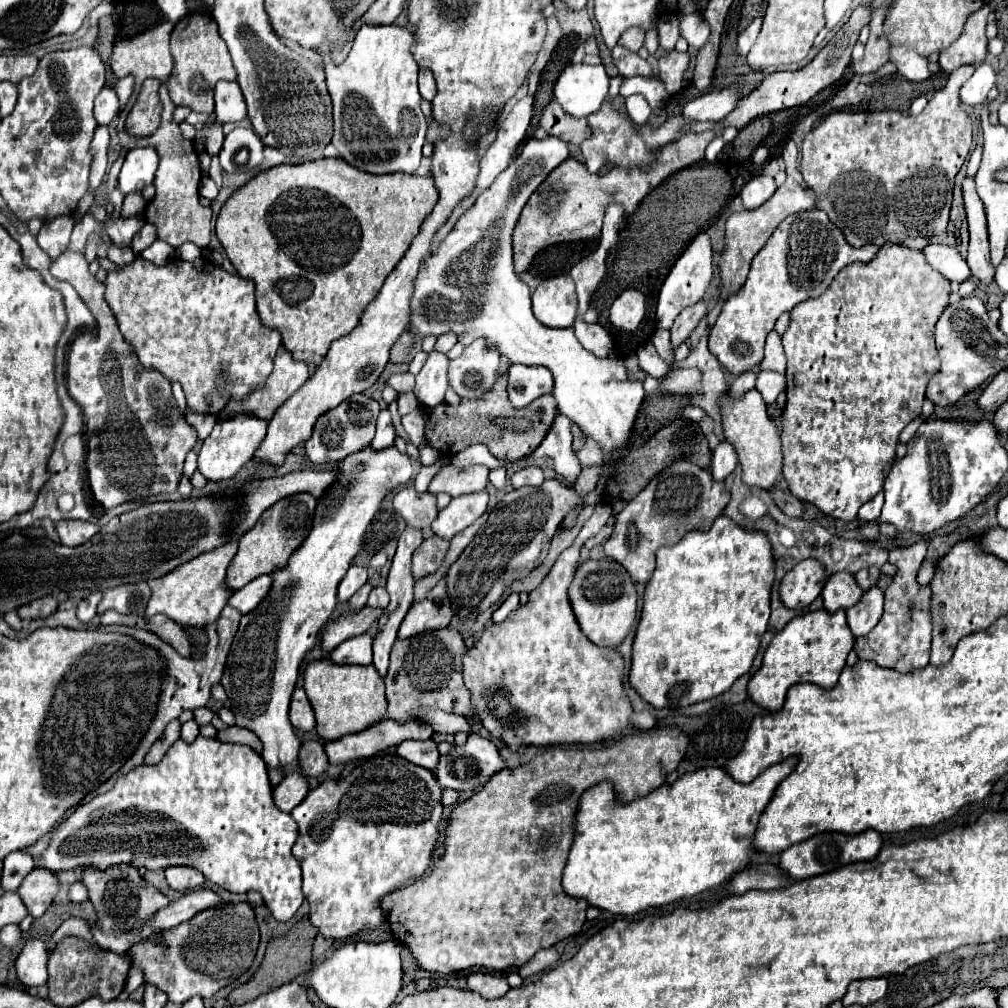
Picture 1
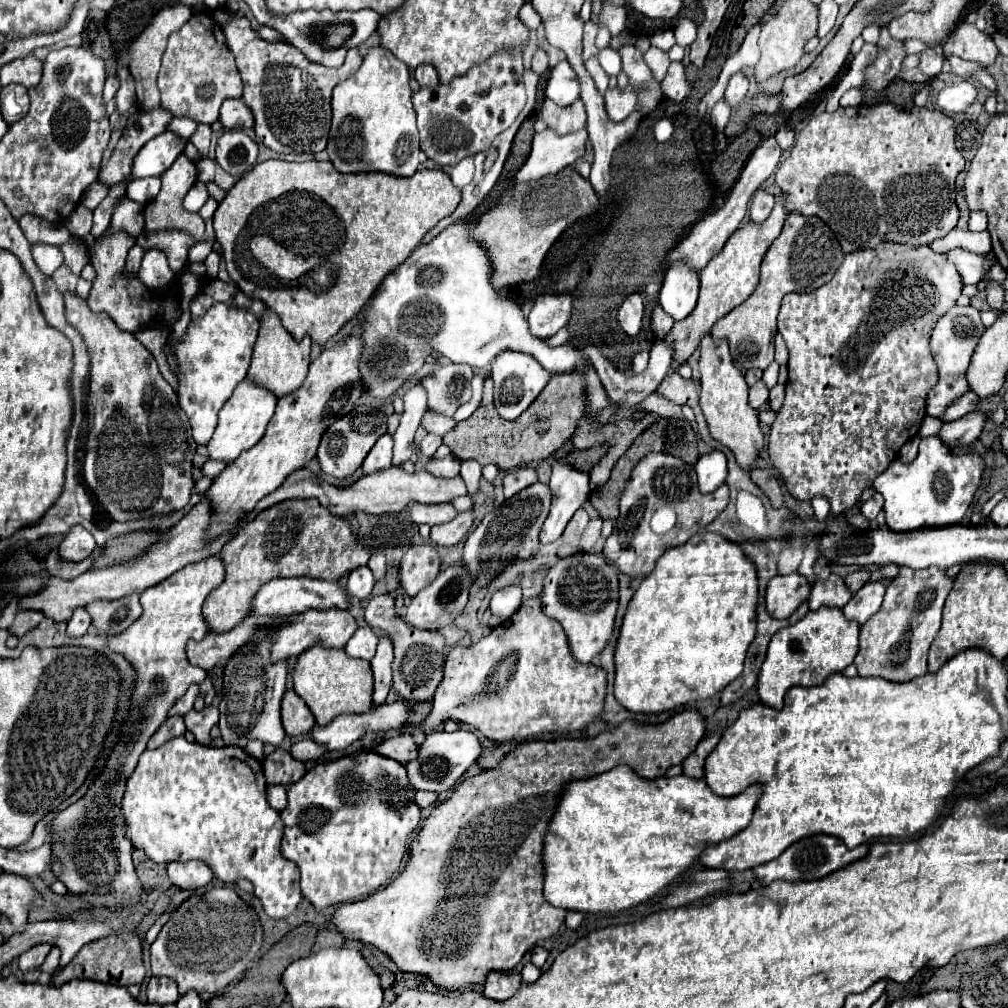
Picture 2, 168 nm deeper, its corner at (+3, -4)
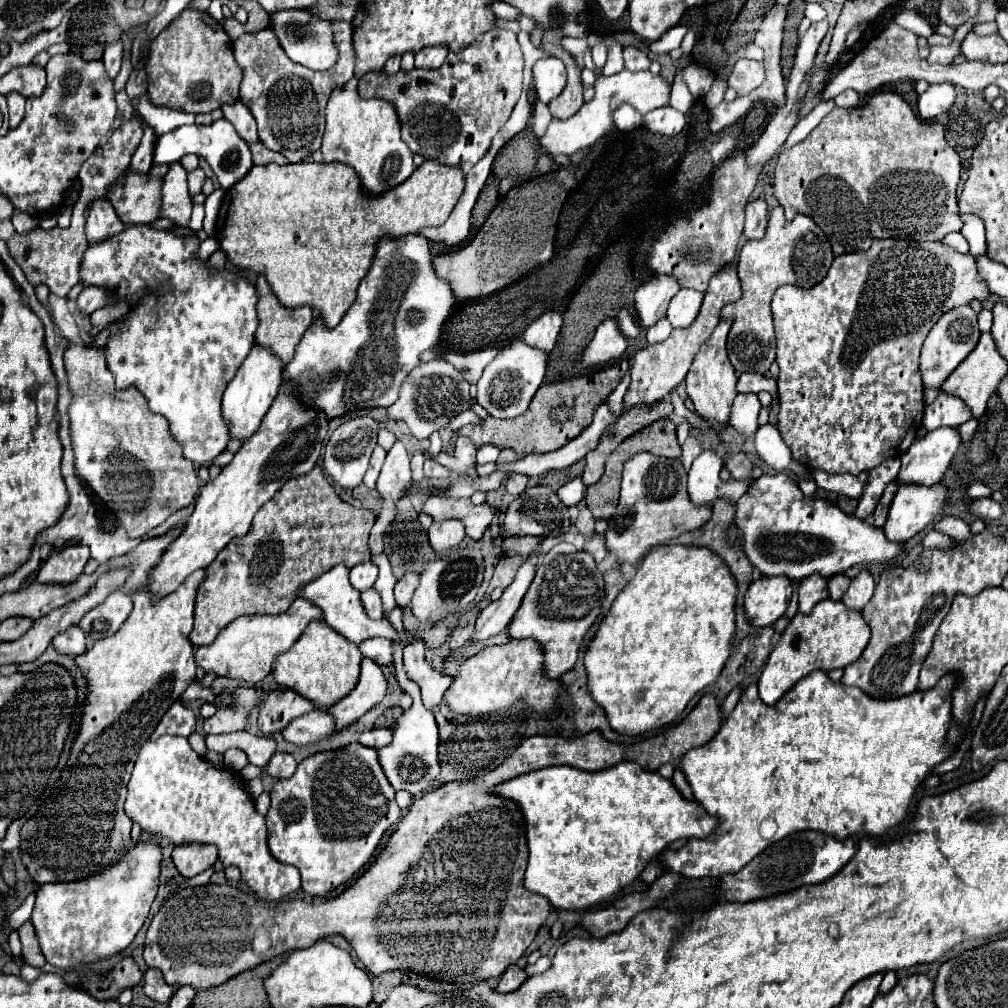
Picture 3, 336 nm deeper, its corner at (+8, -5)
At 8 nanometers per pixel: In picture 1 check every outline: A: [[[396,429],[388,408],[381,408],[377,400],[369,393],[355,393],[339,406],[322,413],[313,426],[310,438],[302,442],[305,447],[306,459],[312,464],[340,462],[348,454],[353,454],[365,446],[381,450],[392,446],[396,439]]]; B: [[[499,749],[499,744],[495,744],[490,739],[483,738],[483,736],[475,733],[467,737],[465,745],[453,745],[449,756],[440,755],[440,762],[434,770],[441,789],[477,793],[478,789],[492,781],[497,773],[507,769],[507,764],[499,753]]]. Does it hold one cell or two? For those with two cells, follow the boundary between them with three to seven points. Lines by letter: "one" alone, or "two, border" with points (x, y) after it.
A: two, border (382, 408), (376, 417), (374, 434), (370, 441), (371, 444)
B: one

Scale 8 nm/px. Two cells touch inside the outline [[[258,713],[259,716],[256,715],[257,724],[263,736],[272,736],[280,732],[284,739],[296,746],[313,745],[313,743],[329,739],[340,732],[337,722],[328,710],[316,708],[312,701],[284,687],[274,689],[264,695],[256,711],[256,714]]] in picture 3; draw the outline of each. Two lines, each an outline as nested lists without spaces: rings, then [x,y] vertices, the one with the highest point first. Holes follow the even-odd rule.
[[[284,687],[270,691],[261,704],[258,705],[256,714],[257,724],[263,736],[272,736],[285,729],[286,724],[316,709],[312,701],[308,701],[291,689]]]
[[[318,708],[286,724],[285,729],[280,731],[284,739],[296,746],[313,745],[339,732],[337,722],[328,710]]]

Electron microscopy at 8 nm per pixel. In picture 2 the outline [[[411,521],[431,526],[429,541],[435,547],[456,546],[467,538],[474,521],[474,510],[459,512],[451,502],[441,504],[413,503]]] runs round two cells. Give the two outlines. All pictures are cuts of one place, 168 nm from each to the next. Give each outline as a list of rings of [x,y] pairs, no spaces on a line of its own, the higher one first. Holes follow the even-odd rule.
[[[451,502],[441,504],[413,503],[410,506],[411,521],[418,525],[428,524],[434,526],[451,522],[459,515]]]
[[[474,510],[459,512],[459,515],[451,522],[431,526],[429,541],[435,547],[456,546],[458,542],[467,538],[474,521]]]

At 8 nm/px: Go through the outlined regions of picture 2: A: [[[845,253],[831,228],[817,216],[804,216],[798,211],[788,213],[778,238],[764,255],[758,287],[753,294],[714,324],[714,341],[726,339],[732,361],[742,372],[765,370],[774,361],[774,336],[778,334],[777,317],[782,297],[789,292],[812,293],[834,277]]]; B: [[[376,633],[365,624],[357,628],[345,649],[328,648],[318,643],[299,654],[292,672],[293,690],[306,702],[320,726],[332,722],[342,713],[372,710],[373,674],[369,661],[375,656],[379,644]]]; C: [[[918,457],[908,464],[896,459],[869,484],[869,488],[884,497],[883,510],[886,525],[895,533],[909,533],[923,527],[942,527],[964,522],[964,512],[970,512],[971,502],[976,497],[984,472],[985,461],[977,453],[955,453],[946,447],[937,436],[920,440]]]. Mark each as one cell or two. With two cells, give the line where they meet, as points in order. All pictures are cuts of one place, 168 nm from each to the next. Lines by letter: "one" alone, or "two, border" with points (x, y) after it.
A: one
B: two, border (345, 649), (349, 655), (369, 660)
C: one

